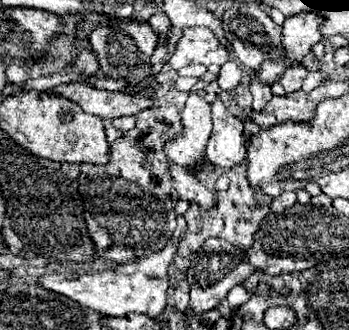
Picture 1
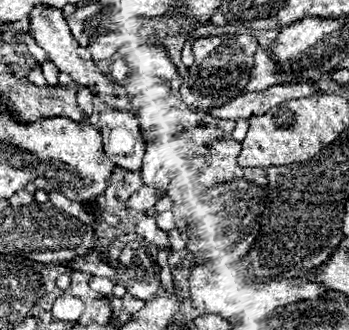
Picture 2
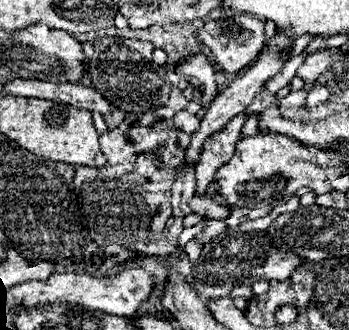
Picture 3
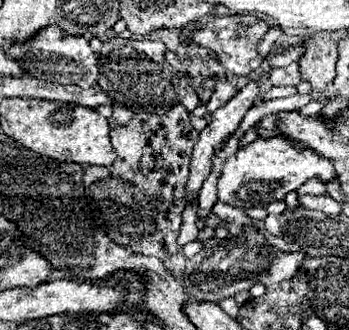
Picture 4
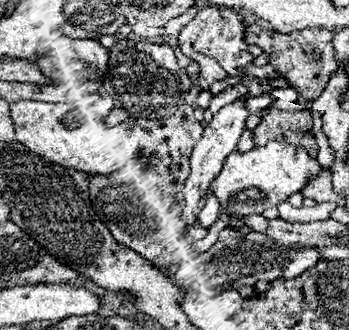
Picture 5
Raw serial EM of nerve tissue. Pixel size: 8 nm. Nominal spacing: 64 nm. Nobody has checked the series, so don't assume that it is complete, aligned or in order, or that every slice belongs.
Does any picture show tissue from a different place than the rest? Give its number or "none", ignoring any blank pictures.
none

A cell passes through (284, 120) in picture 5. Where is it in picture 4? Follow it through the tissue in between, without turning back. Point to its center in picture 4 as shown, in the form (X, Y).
(267, 125)

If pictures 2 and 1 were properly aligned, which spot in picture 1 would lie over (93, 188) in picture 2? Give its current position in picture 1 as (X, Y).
(254, 188)

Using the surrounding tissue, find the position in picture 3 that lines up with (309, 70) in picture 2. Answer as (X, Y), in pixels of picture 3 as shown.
(33, 70)

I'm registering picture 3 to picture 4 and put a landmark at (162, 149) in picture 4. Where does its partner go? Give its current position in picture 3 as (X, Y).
(150, 151)

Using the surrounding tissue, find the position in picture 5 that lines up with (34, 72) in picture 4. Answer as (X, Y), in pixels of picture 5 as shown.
(45, 76)

